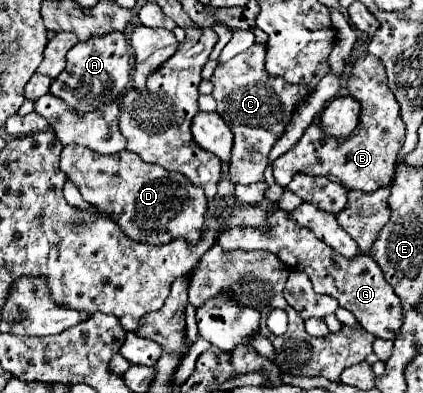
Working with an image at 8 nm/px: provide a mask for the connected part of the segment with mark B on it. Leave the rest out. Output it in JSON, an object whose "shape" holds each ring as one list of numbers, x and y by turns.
{"shape":[[375,56,357,58,351,68,347,88,349,94,361,102,361,118,353,134,345,140,333,140,321,132,319,120,309,124,301,140,273,162,273,176,279,186,287,186,299,172,309,176,325,176,339,182,347,190,361,192,375,192,381,186,393,184,395,158,405,140,405,124,399,116,399,104,387,86,383,64]]}

